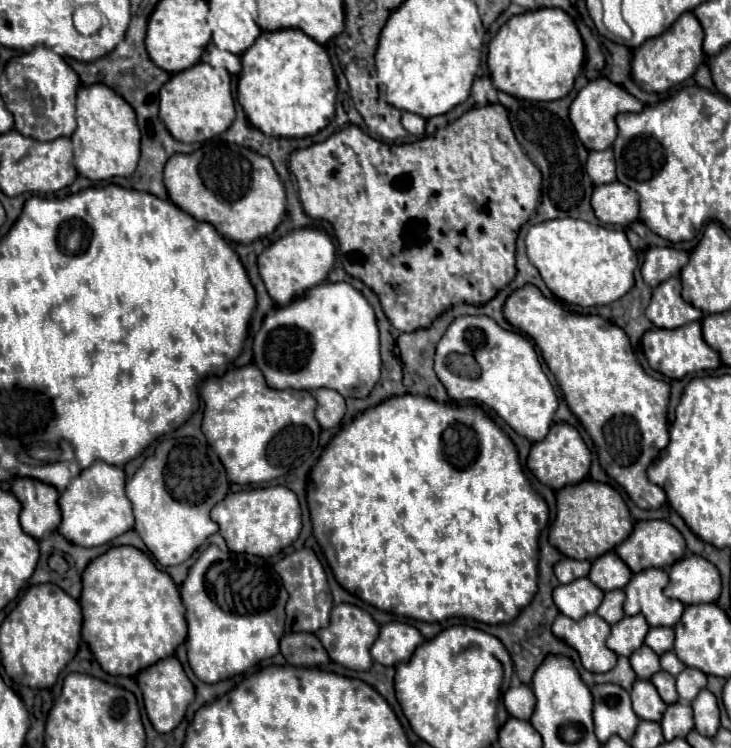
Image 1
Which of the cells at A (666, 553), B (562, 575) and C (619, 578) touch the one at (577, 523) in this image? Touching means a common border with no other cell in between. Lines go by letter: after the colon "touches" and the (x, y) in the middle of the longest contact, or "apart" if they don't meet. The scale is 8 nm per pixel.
A: touches (626, 538)
B: touches (576, 559)
C: touches (602, 554)

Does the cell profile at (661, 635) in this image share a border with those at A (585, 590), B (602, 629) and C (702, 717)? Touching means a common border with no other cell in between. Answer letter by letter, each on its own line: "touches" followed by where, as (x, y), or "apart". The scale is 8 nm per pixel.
A: apart
B: apart
C: apart

